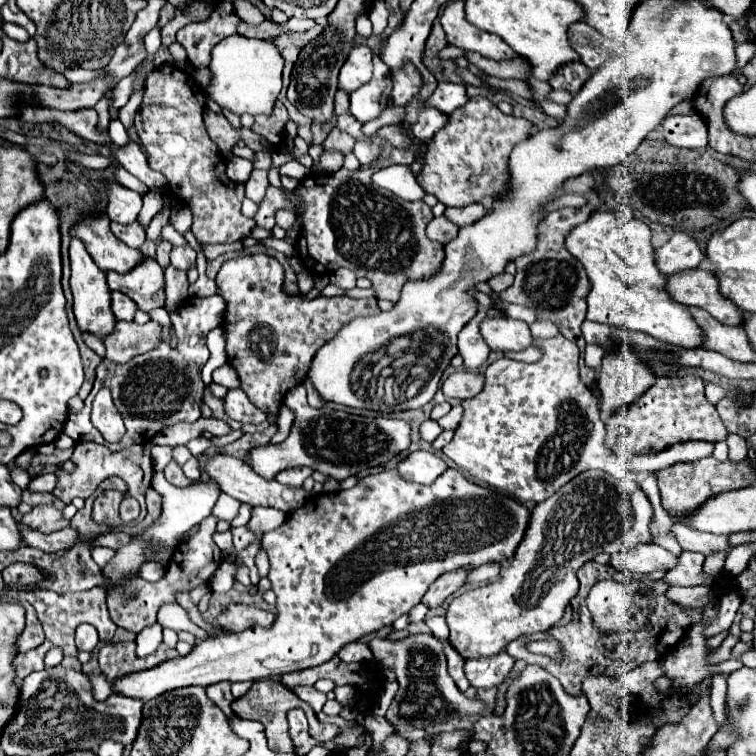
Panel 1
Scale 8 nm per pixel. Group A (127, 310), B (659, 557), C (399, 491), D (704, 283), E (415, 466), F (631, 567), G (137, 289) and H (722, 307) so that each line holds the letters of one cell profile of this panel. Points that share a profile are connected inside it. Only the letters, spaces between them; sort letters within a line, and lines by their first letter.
A
B F
C
D H
E
G

